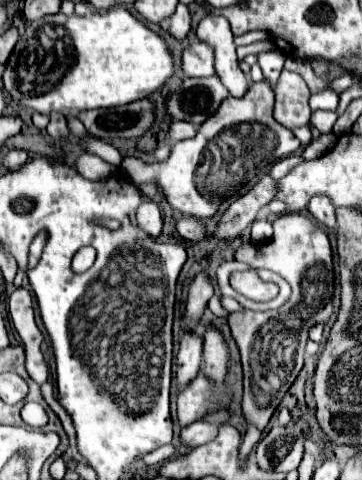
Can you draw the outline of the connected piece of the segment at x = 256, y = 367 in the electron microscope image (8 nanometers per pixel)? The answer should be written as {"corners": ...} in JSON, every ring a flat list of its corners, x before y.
{"corners":[[284,213,274,221,274,235,268,243,262,243,258,247,240,245,234,257,238,261,248,263,252,269,270,269,274,273,284,275,284,279,292,287,290,299,280,309,230,313,228,319,244,367,242,411,248,423,254,423,264,429,274,409,280,405,282,397,286,395,286,391,302,369,308,331,318,323,328,323,334,313,330,295,330,291,334,293,332,249,326,229,320,227,310,215,306,217,304,213]]}

